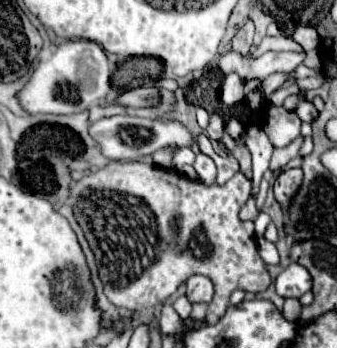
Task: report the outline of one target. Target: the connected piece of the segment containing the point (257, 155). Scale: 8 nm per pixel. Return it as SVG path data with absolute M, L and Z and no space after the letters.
M248 126L246 130L246 146L252 154L252 198L258 194L258 184L262 180L262 174L268 170L270 156L274 146L270 144L268 136L258 126Z

